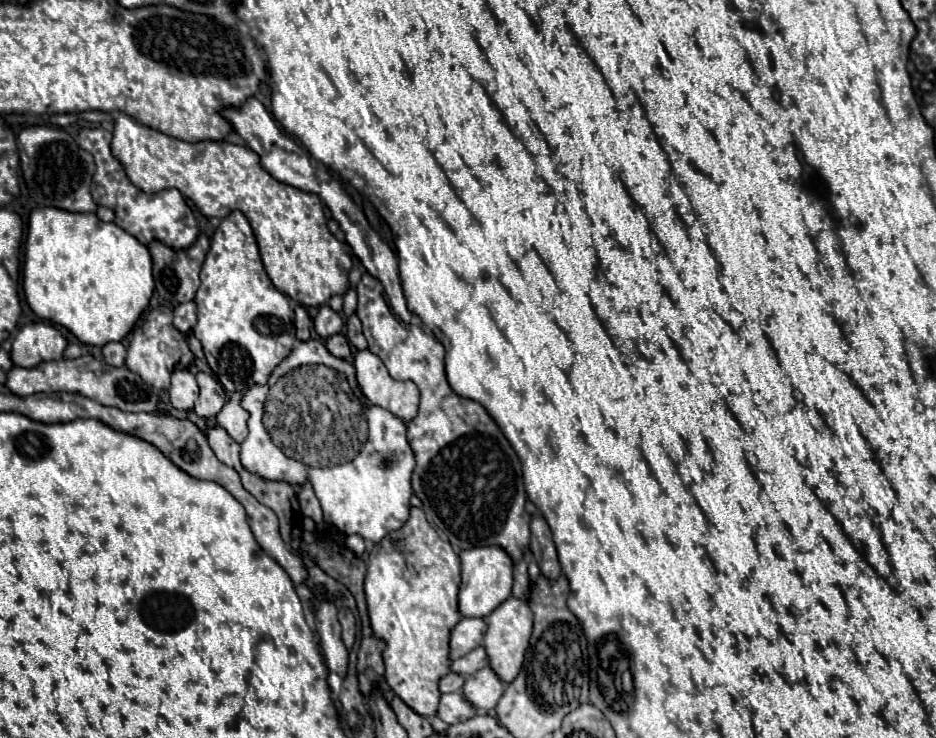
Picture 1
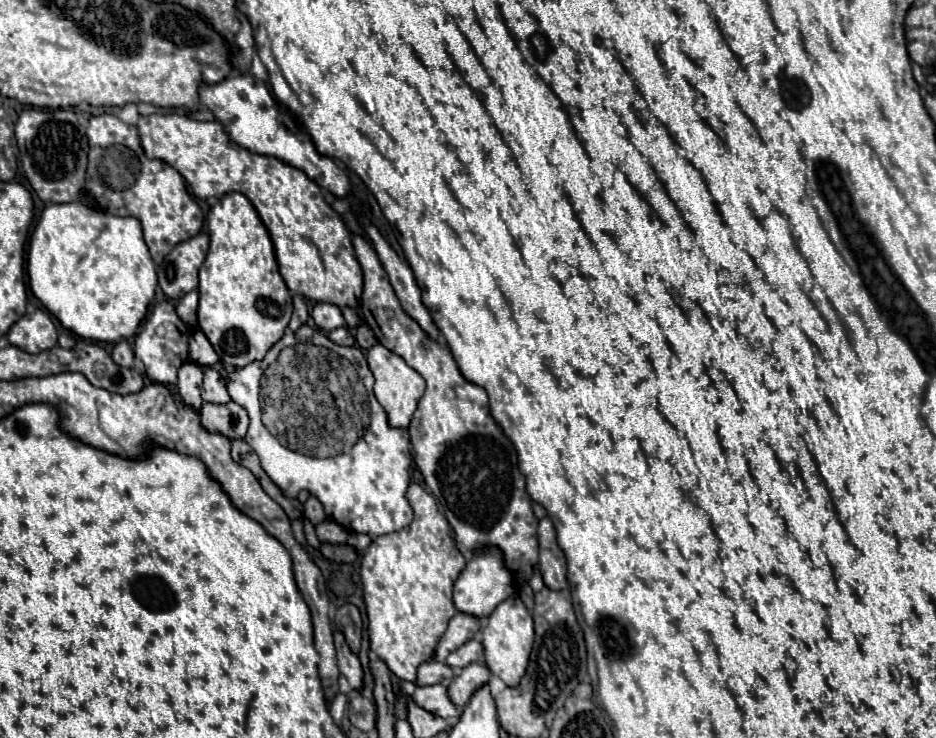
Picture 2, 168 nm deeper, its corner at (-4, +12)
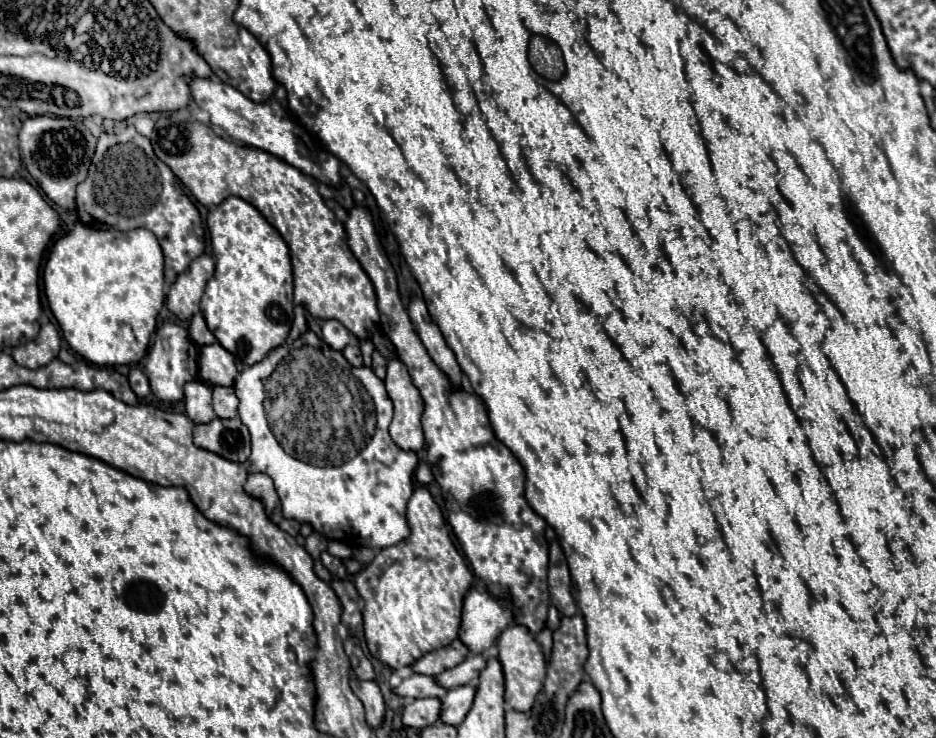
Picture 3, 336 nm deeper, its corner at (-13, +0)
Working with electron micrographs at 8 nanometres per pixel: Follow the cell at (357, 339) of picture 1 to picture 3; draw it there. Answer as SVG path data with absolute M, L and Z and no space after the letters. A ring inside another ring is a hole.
M374 350L374 354L372 354L372 368L374 368L378 378L384 378L384 374L386 374L386 358L378 350Z

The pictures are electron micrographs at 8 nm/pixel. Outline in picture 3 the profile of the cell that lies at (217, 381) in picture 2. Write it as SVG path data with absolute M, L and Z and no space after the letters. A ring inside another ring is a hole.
M214 386L212 402L214 402L214 412L218 418L236 418L238 416L238 396L232 386Z

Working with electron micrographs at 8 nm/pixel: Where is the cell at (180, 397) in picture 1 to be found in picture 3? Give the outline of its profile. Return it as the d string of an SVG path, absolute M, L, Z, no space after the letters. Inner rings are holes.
M194 380L184 386L186 394L186 414L196 422L196 424L206 424L216 418L212 410L212 398L210 398L210 386Z

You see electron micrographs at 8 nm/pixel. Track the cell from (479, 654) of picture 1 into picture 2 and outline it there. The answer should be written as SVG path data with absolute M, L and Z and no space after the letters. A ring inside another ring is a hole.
M469 640L469 642L465 642L459 650L455 650L453 654L449 654L449 658L445 660L445 664L451 666L451 668L465 668L465 666L477 662L481 656L483 656L483 646L481 646L481 642Z

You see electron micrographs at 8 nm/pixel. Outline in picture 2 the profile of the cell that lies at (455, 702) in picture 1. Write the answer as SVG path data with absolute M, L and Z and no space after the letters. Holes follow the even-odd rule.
M433 684L433 686L417 686L415 692L411 694L411 700L425 708L431 714L437 714L441 718L451 718L451 716L459 716L461 712L453 706L453 702L449 702L449 696L445 694L445 686L441 684Z

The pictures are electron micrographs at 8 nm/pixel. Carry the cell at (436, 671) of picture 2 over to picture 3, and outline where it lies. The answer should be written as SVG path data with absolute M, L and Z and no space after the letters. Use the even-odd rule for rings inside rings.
M412 674L412 676L404 678L402 684L398 688L394 688L394 692L404 698L428 698L428 696L442 698L442 696L446 696L448 690L444 686L440 686L432 676Z

